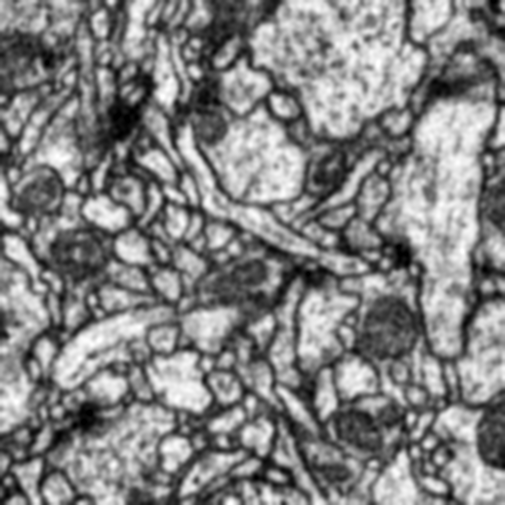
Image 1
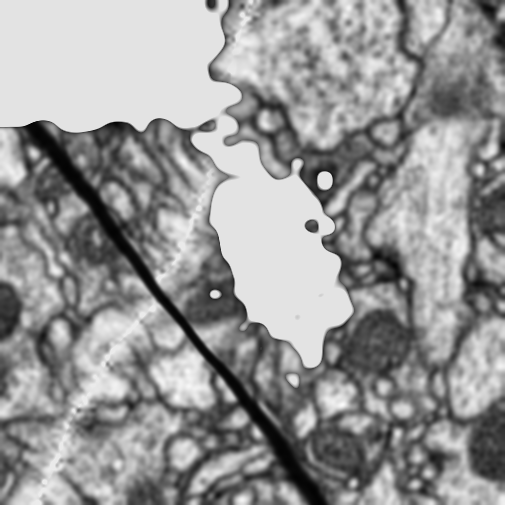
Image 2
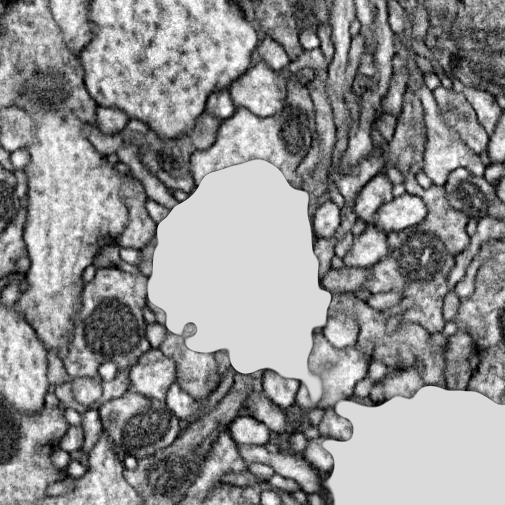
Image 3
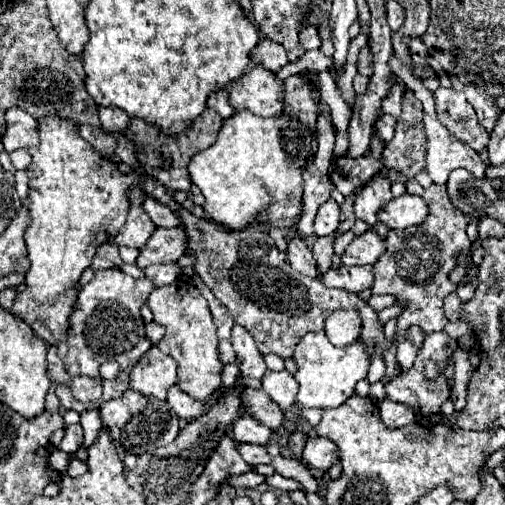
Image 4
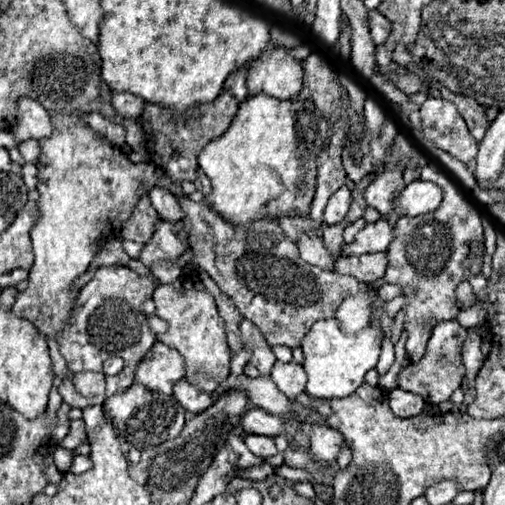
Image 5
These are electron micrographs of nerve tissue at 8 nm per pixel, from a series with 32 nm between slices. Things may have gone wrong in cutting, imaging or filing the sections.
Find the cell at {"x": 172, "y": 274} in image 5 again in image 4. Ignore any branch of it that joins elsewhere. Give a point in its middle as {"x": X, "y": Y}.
{"x": 163, "y": 274}

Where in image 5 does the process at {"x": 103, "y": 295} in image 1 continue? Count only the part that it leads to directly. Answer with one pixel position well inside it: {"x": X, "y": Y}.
{"x": 388, "y": 292}

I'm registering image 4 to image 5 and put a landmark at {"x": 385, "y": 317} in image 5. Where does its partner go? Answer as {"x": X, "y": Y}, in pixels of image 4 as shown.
{"x": 375, "y": 328}

